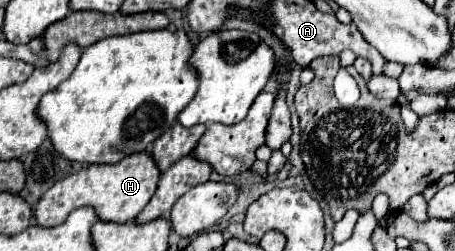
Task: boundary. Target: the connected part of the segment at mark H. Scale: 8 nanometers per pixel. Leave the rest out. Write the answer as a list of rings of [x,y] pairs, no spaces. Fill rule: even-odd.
[[[148,151],[134,153],[124,157],[122,161],[114,165],[104,165],[104,163],[94,163],[78,173],[72,173],[58,183],[54,183],[40,199],[36,207],[36,223],[44,227],[54,227],[66,221],[66,217],[78,209],[78,207],[94,207],[98,213],[98,219],[102,221],[116,221],[116,223],[126,223],[134,221],[138,213],[146,207],[146,203],[152,199],[158,179],[160,179],[160,169],[154,165],[154,157]]]

